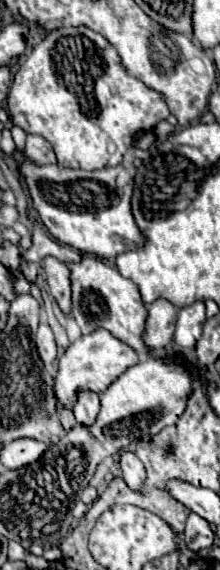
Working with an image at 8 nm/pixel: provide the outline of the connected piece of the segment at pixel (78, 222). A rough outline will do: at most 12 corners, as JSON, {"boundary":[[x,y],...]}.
{"boundary":[[122,166],[20,172],[42,224],[84,254],[144,246]]}

